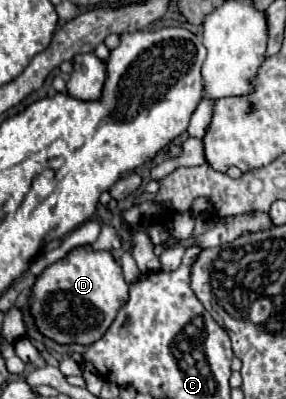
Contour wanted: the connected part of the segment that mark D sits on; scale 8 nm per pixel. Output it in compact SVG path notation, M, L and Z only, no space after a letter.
M75 247L67 257L49 265L37 277L29 301L31 315L39 331L57 343L89 345L113 323L117 311L129 297L129 285L123 279L121 267L109 251L93 251L91 247Z

